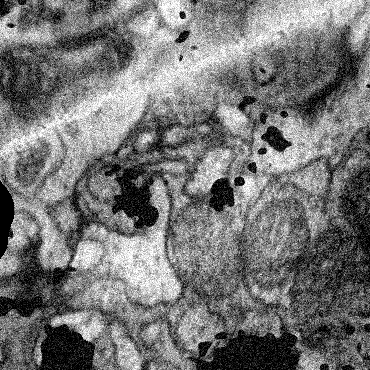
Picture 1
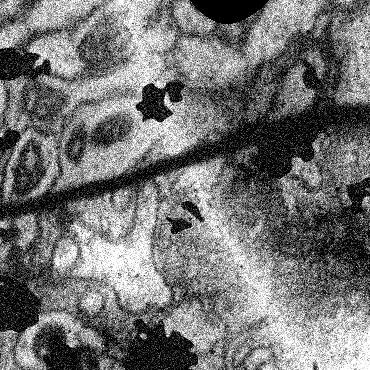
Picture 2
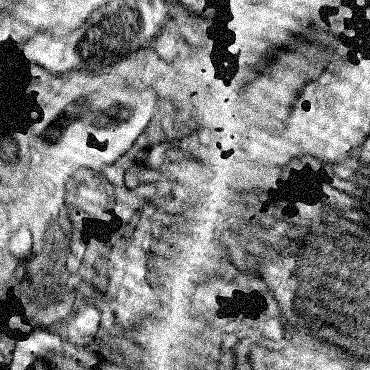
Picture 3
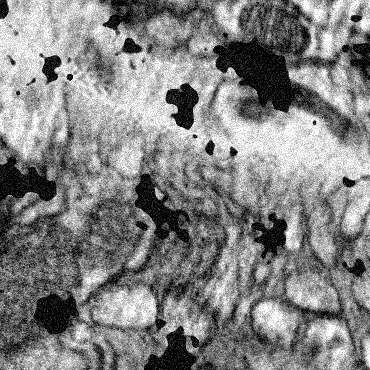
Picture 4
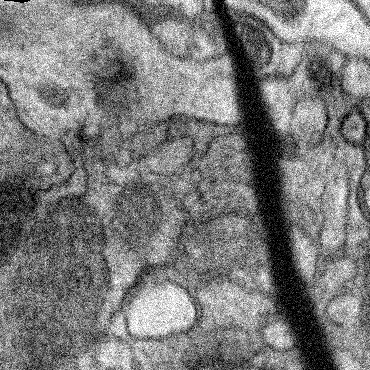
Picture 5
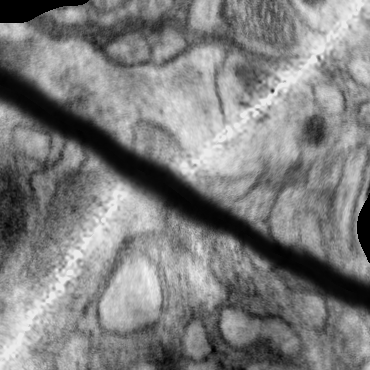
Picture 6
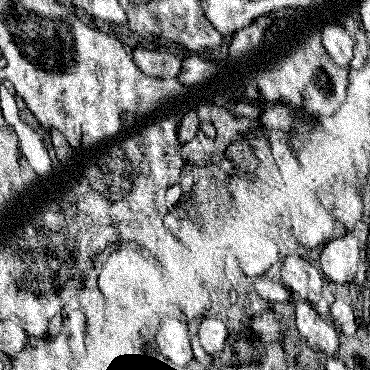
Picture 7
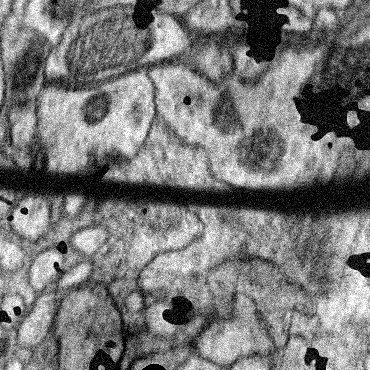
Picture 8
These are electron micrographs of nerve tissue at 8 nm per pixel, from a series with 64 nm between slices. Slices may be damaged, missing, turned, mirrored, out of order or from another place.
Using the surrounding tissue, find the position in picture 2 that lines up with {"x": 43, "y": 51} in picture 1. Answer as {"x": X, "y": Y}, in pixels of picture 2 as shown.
{"x": 71, "y": 78}

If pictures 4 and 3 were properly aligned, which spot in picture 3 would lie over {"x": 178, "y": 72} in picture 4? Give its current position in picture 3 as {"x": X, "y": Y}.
{"x": 193, "y": 77}

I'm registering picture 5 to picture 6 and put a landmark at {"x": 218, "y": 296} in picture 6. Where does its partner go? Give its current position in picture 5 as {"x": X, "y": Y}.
{"x": 264, "y": 305}

